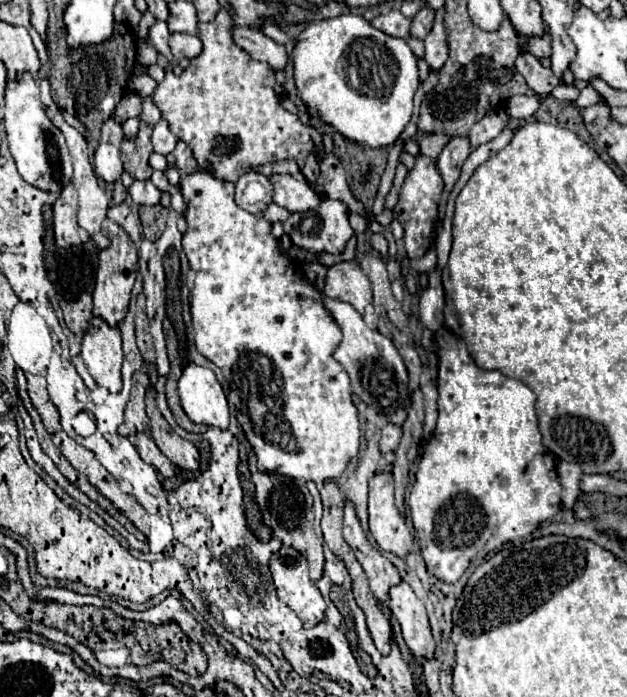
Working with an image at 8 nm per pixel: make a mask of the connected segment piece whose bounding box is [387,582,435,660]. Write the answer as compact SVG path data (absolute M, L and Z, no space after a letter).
M401 582L389 590L387 606L393 618L401 624L405 644L417 660L431 660L435 656L435 642L423 602L415 596L409 584Z

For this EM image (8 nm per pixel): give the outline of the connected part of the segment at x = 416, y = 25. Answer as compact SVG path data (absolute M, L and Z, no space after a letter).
M425 4L425 6L415 14L415 18L413 18L413 24L411 24L411 36L423 40L423 38L431 32L433 20L435 20L435 10L433 10L431 6Z

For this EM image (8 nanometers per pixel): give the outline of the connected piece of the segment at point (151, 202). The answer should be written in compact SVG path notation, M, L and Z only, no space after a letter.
M135 180L129 188L129 196L133 198L135 204L139 206L155 206L159 204L159 198L161 198L161 192L153 186L151 180L145 180L145 182L139 182Z

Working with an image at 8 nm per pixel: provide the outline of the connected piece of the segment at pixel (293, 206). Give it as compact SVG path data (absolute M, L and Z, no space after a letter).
M273 174L273 184L275 184L273 202L289 212L305 212L321 204L321 198L305 180L297 180L289 174Z

